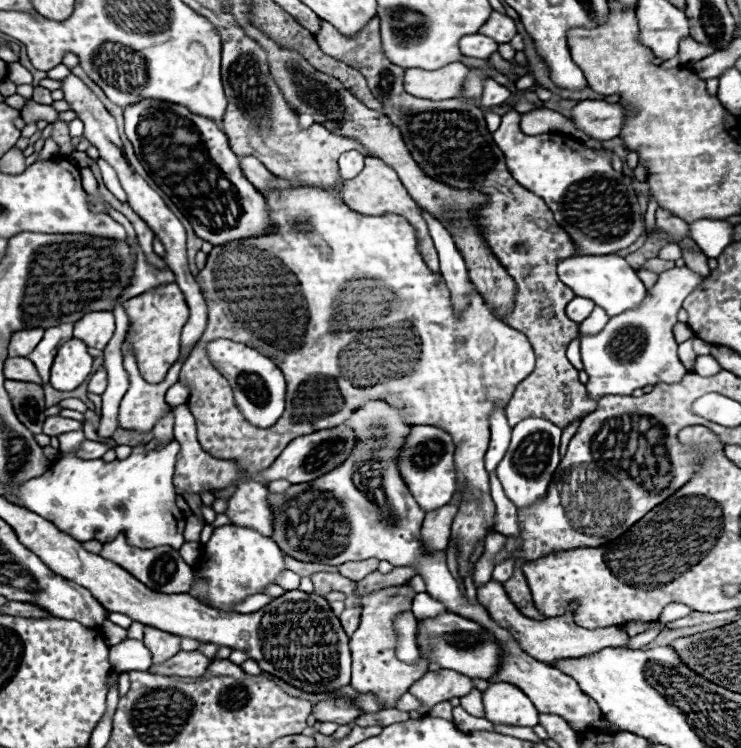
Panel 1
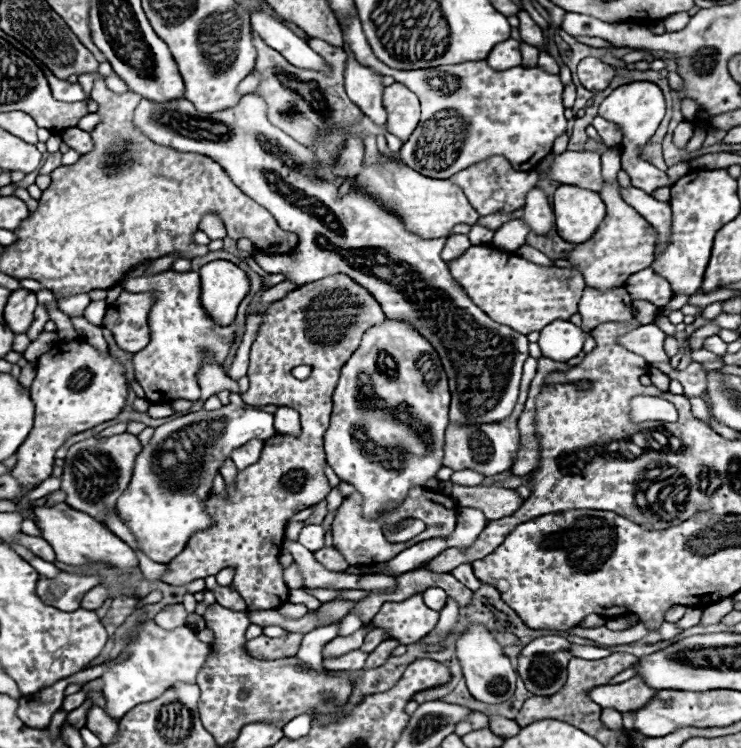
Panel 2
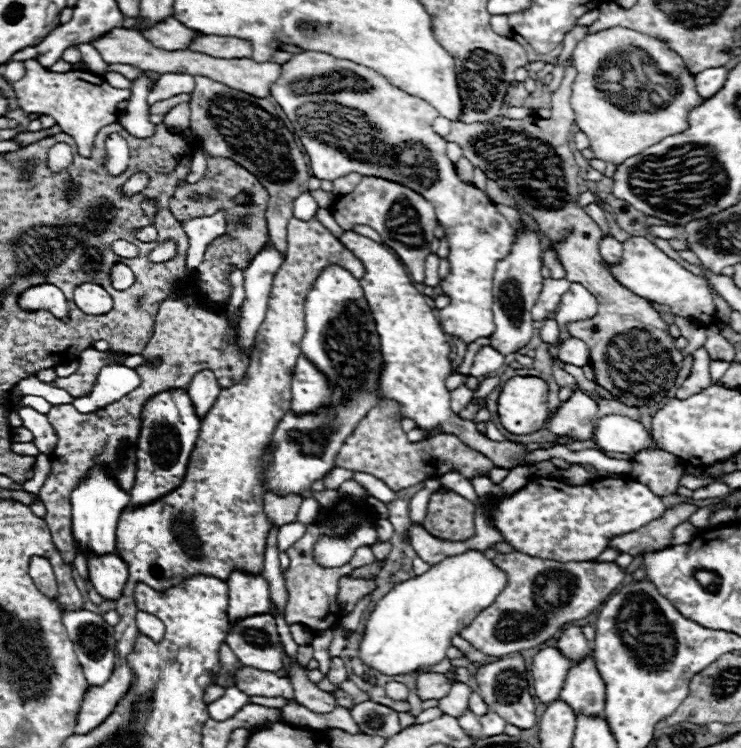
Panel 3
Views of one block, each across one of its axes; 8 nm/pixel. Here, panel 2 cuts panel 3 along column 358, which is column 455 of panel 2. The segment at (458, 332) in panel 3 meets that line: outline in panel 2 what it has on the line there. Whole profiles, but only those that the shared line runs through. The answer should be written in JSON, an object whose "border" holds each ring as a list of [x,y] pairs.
{"border":[[[358,14],[342,20],[340,26],[344,48],[348,48],[362,66],[392,76],[420,98],[422,118],[410,140],[400,148],[400,160],[428,178],[450,178],[496,154],[504,156],[514,170],[530,170],[526,168],[530,160],[532,168],[536,168],[538,162],[552,152],[554,140],[568,130],[562,104],[564,86],[558,74],[524,66],[494,70],[484,60],[420,70],[396,70],[376,58],[362,32]]]}

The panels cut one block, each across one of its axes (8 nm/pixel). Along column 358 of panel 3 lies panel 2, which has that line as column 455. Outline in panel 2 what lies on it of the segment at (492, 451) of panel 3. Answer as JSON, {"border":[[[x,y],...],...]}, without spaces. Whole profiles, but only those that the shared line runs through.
{"border":[[[454,234],[454,236],[450,236],[450,238],[446,240],[446,246],[442,248],[440,256],[442,256],[442,260],[444,260],[446,264],[450,264],[454,258],[462,256],[468,248],[470,248],[468,236],[464,236],[464,234]]]}

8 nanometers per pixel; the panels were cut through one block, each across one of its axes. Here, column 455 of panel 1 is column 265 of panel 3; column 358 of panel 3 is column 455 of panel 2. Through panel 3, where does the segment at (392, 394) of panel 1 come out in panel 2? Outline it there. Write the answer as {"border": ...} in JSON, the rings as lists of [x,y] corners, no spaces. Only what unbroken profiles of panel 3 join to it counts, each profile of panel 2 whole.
{"border":[[[490,246],[468,248],[450,264],[450,272],[466,288],[472,302],[494,322],[510,326],[520,334],[540,332],[554,320],[568,320],[578,312],[582,290],[586,286],[582,274],[574,268],[538,266],[510,252],[492,250]]]}

